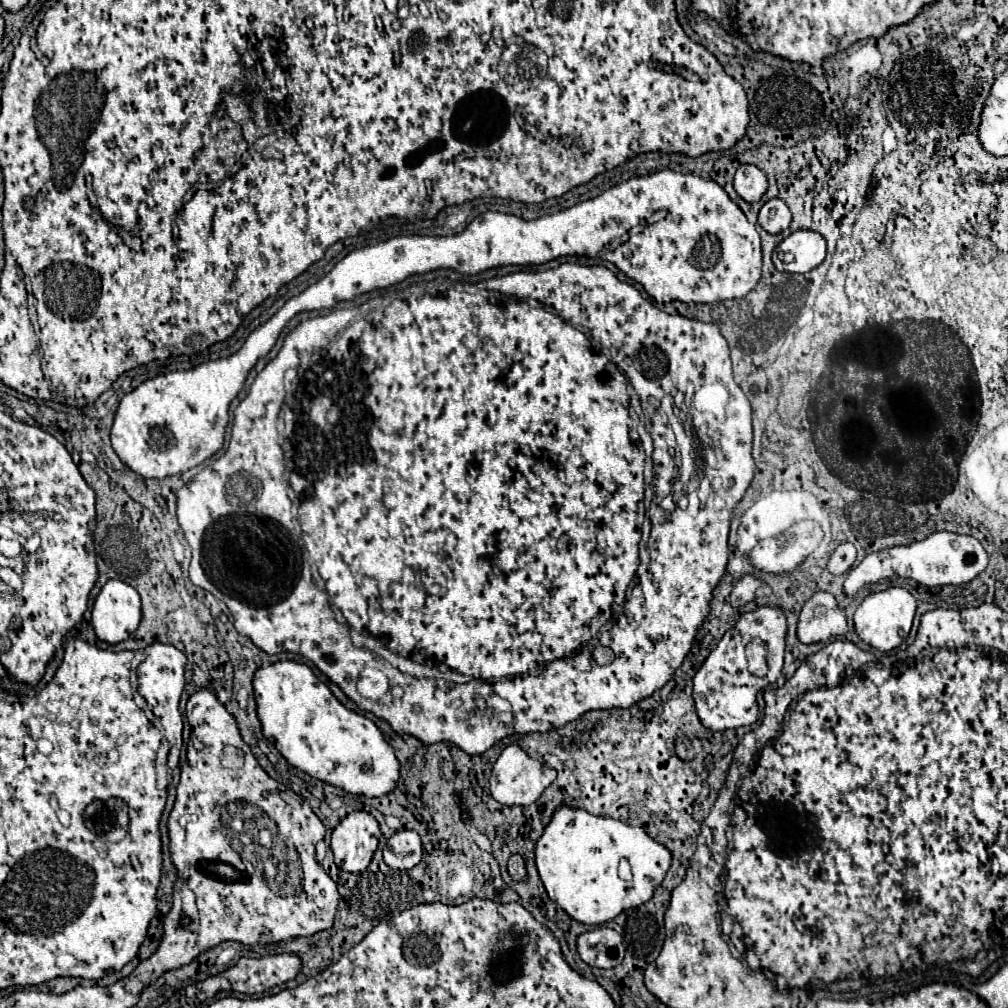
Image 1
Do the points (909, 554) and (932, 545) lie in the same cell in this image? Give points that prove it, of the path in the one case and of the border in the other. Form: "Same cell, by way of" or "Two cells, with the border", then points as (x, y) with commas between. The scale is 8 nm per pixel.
Same cell, by way of (921, 553)

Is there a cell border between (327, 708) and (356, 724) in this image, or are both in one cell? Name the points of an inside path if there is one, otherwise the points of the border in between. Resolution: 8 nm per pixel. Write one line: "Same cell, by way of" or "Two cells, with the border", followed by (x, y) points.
Same cell, by way of (344, 716)

